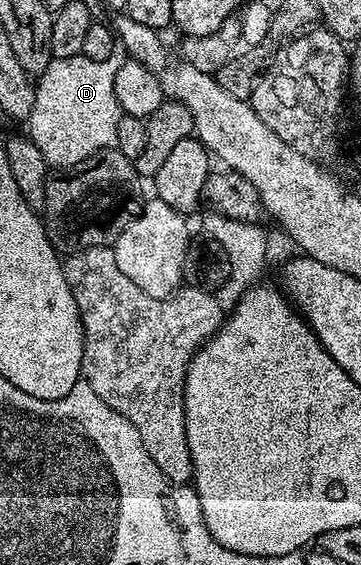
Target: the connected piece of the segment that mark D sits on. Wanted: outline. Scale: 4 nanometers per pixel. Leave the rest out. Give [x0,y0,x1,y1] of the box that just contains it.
[27,52,126,170]

